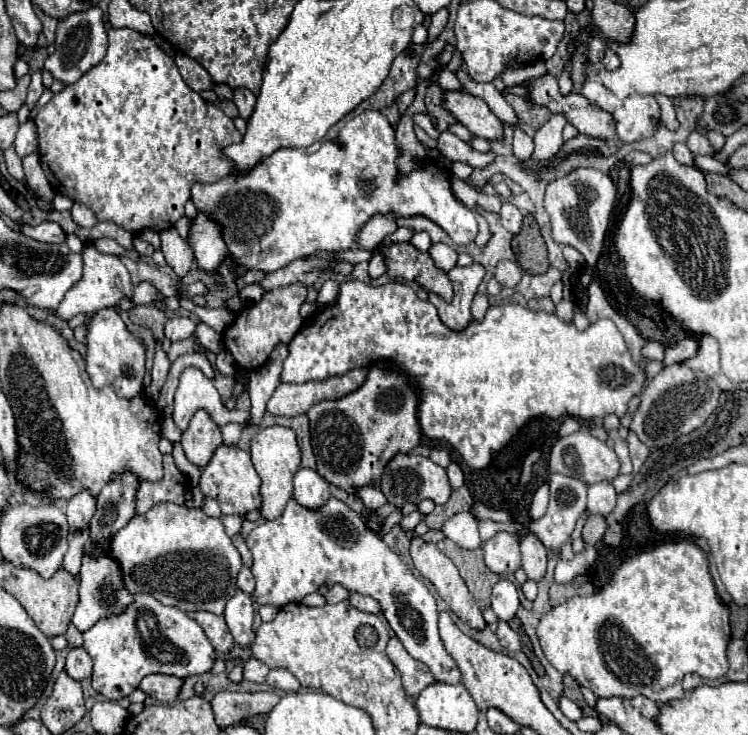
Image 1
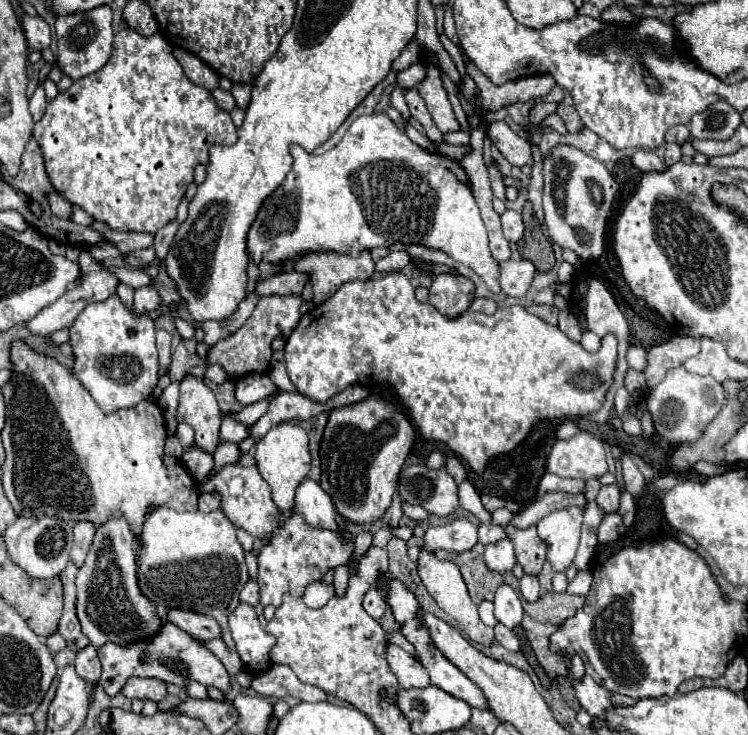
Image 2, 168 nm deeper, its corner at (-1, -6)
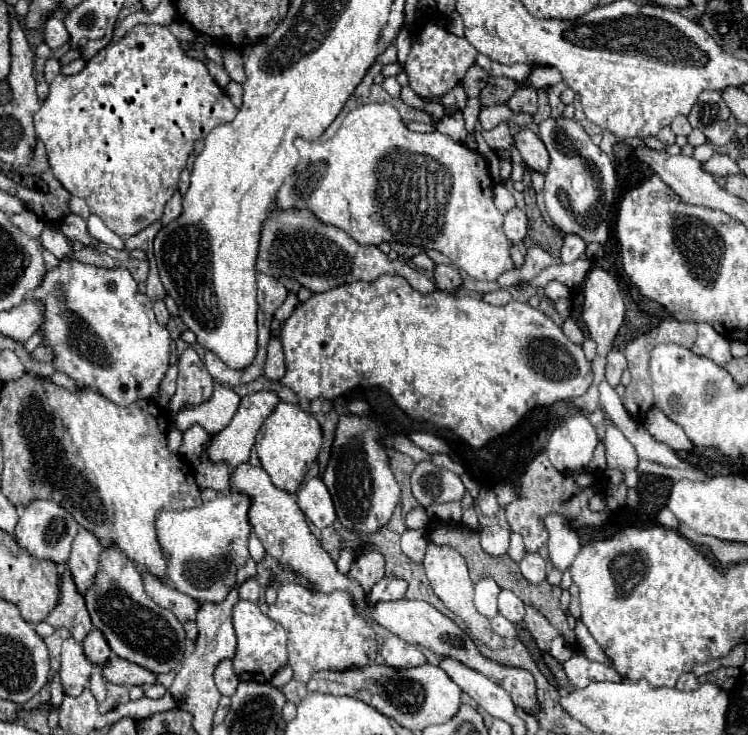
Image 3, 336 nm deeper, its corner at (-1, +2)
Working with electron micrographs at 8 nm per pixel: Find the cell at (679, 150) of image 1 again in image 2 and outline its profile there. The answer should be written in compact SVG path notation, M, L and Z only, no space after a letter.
M667 143L667 147L665 147L665 163L673 165L679 159L681 159L681 147L677 143Z

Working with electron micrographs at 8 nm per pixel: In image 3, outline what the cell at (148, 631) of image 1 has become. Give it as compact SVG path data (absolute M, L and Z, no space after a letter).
M229 659L217 663L213 677L215 677L215 685L217 685L217 689L219 689L221 695L229 695L229 697L231 697L231 695L235 693L239 679L237 679L237 675L233 673L233 665L231 665Z

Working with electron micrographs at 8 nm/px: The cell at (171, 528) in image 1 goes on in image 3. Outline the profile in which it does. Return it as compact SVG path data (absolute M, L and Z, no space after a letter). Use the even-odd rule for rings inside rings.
M227 493L219 495L217 499L203 503L201 507L193 509L163 509L155 519L157 529L157 541L161 545L163 555L169 555L167 563L167 575L165 583L169 581L179 593L189 595L195 601L201 603L223 603L223 599L229 595L231 589L237 585L237 569L241 569L247 561L247 539L251 533L251 525L247 521L247 509L249 509L249 497L241 493ZM195 561L199 565L197 571L187 571L187 563Z

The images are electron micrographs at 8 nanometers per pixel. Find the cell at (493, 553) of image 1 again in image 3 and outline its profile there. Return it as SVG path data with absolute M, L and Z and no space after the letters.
M499 525L485 527L481 531L481 547L491 557L505 555L509 551L509 539L511 539L511 531L509 529L503 529Z

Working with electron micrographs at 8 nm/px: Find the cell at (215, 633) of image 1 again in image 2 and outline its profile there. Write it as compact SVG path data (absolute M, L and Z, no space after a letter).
M167 609L167 621L171 621L179 629L201 641L221 637L219 623L215 623L215 619L201 613L193 613L185 609Z

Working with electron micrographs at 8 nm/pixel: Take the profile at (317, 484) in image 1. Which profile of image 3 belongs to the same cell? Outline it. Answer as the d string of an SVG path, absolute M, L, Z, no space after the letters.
M321 477L307 479L307 483L297 493L297 503L303 515L317 527L329 527L337 519L331 495Z

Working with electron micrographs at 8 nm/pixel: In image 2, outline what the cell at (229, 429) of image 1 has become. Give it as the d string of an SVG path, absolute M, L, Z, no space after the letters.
M221 443L217 447L217 451L215 451L215 467L213 467L213 471L209 473L207 479L211 479L221 467L225 467L229 463L237 463L237 461L239 461L239 449L237 449L237 445L235 443Z

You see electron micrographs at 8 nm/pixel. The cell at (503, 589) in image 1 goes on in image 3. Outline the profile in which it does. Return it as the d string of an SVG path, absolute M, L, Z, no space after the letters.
M501 589L499 593L499 613L511 619L511 623L519 623L525 615L523 601L509 589Z

